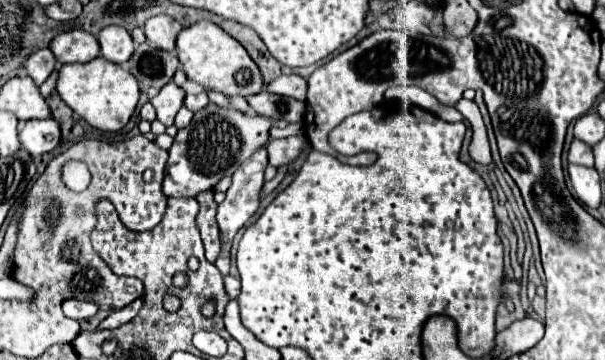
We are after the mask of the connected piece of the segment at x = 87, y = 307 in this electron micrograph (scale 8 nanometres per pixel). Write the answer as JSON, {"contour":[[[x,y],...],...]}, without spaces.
{"contour":[[[66,300],[66,302],[62,302],[62,310],[68,318],[84,320],[84,318],[94,316],[98,312],[98,306],[94,302],[86,302],[86,300]]]}

